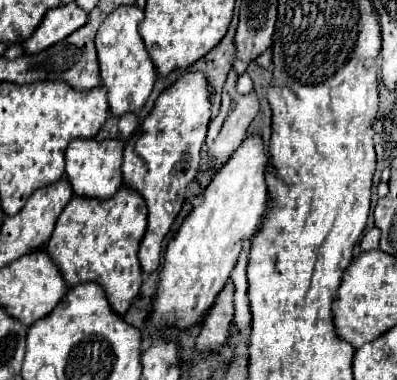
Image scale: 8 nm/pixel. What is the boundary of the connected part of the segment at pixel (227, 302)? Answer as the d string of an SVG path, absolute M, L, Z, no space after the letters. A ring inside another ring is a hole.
M229 280L225 284L225 288L219 292L215 304L211 306L211 310L203 322L203 330L197 338L197 348L219 350L225 344L229 324L233 322L233 290L235 290L235 286Z

